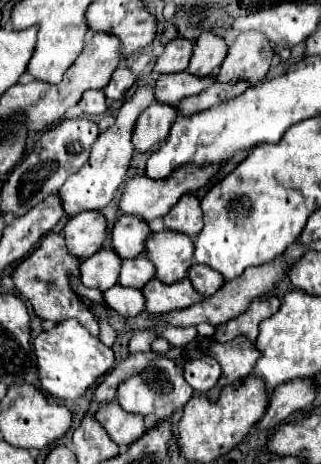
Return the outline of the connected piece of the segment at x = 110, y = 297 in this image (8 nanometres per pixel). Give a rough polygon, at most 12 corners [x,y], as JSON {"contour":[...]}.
{"contour":[[116,284],[104,292],[106,304],[124,318],[146,310],[138,288]]}

